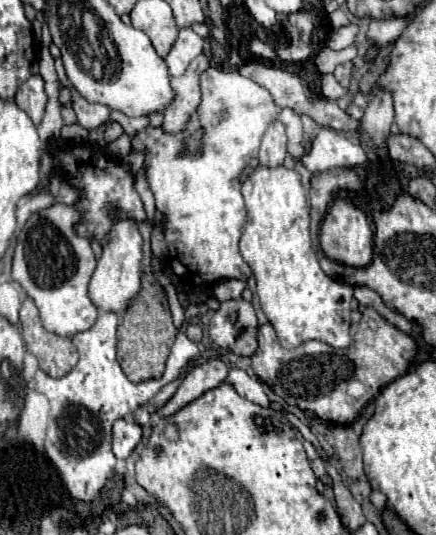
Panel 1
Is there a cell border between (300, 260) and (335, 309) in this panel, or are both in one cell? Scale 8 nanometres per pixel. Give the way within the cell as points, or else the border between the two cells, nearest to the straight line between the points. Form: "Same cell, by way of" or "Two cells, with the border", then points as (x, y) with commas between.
Same cell, by way of (310, 284), (305, 291), (307, 302)

